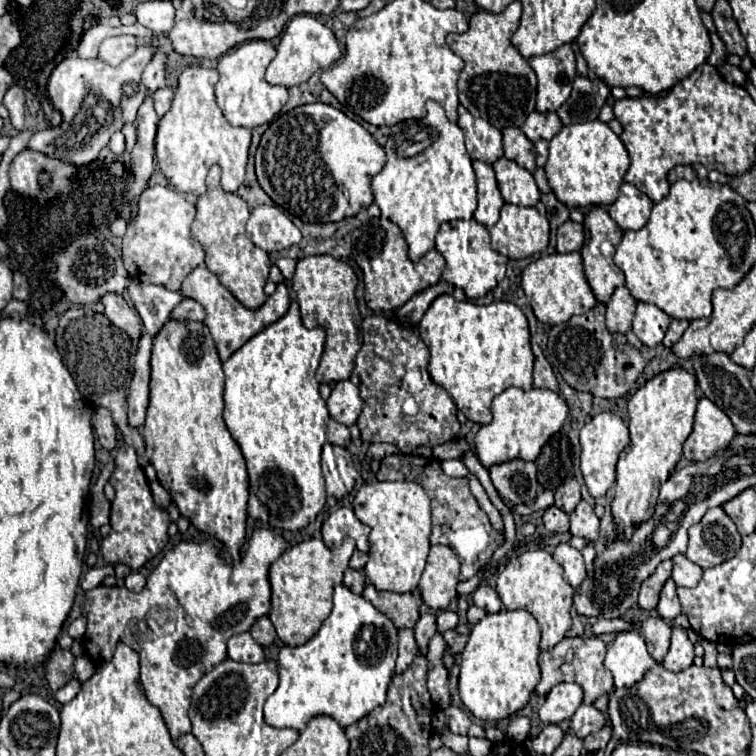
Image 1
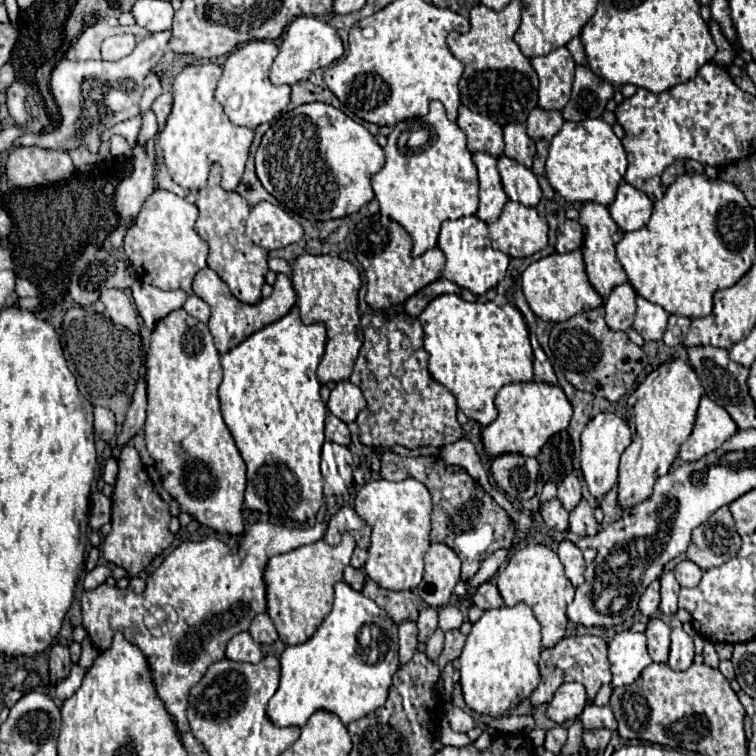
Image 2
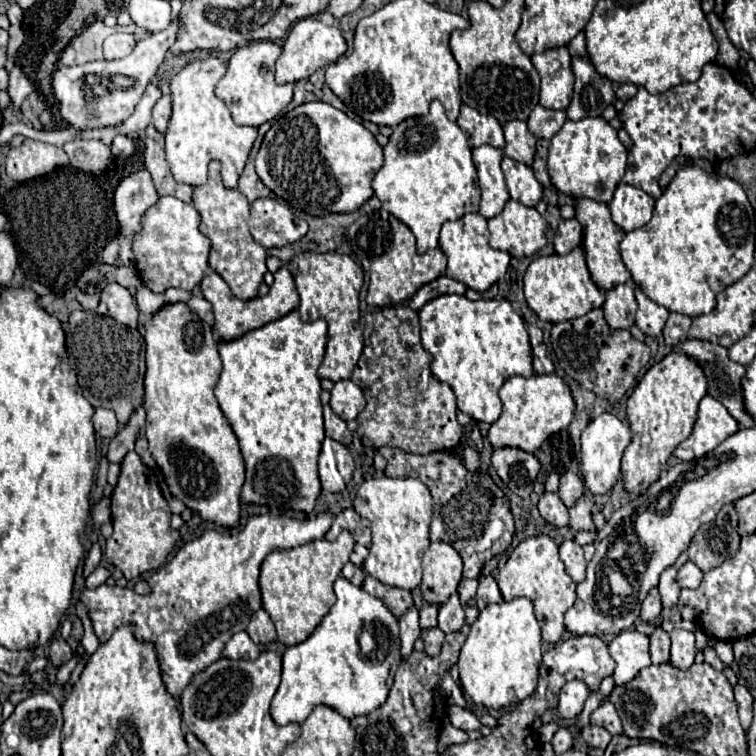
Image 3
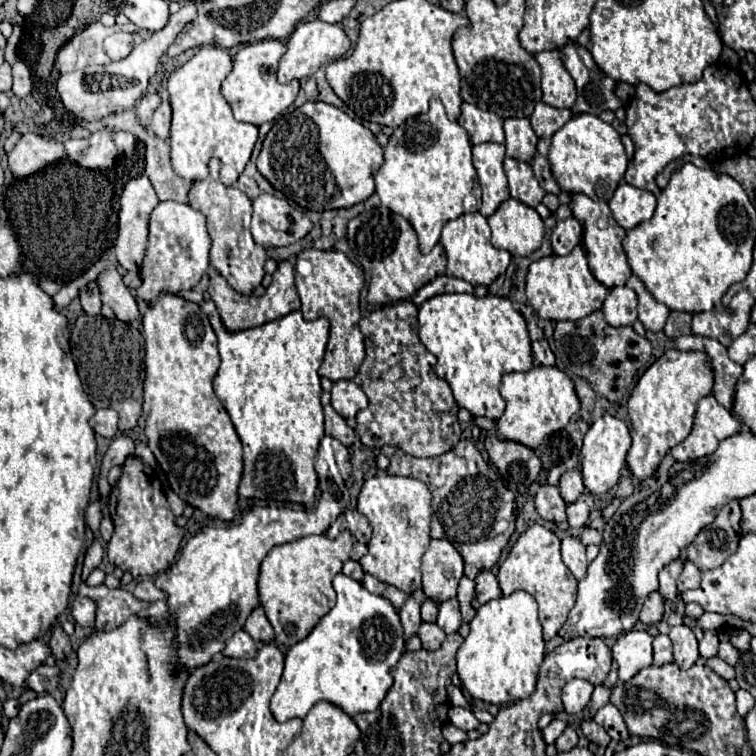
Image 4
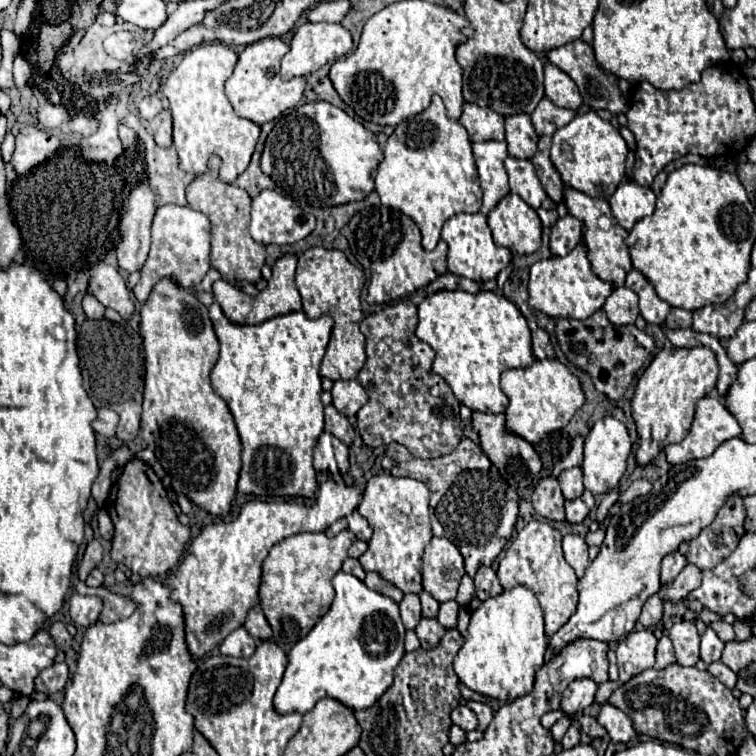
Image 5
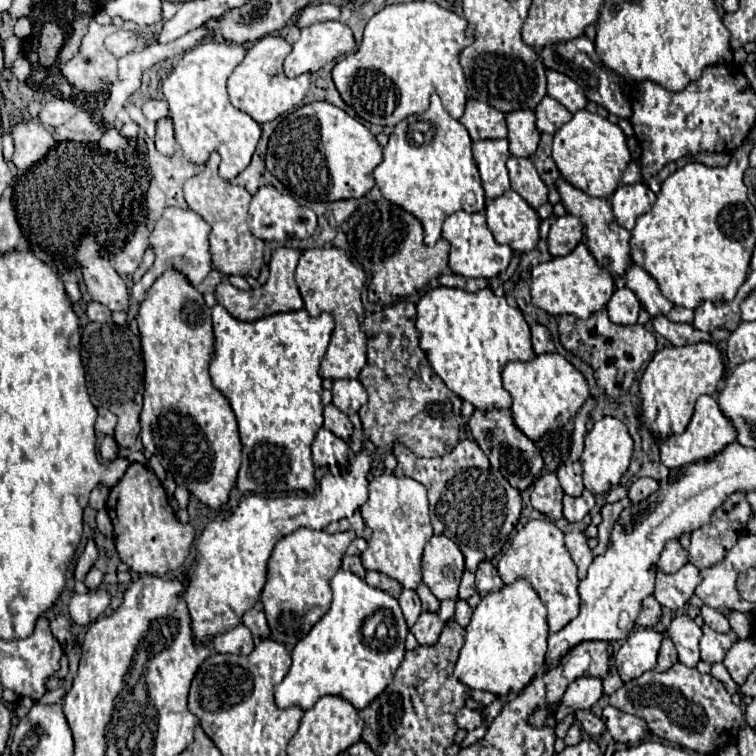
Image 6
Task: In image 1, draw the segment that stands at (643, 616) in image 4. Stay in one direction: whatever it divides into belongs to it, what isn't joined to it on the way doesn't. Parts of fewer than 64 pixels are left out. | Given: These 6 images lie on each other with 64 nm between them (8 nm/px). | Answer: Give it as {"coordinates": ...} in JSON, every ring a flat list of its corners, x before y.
{"coordinates":[[664,560,658,564,658,568,654,570,654,574,650,574,642,586,640,586,640,596,638,596,638,604,644,610,654,610,658,600,660,600,660,590,664,586,664,582,670,578,672,572,672,562]]}

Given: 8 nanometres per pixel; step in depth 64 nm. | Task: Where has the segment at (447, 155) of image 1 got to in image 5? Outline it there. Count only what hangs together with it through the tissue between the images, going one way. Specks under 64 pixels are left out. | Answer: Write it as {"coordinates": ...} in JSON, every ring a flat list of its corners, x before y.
{"coordinates":[[432,96,432,104,422,112,412,118,406,118,400,122,394,130,394,134,388,138,384,146,384,160,376,168,376,192,380,194,380,200,384,206,390,206,394,210,400,210,402,214,410,216,420,232,422,232,422,248,426,252,434,250,438,240,440,240,440,230,442,224,460,214,460,212,478,212,482,204,482,188,478,182,478,172,470,148,470,138,466,128,450,120,446,116,446,108,440,100,440,96]]}

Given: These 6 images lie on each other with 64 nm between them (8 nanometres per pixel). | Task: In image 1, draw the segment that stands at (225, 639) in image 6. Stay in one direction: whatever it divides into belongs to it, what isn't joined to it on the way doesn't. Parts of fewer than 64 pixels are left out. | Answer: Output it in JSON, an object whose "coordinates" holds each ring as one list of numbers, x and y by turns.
{"coordinates":[[244,632,244,634,236,634,228,640,228,658,236,660,236,662,258,664,264,660,264,650,250,636,250,632]]}

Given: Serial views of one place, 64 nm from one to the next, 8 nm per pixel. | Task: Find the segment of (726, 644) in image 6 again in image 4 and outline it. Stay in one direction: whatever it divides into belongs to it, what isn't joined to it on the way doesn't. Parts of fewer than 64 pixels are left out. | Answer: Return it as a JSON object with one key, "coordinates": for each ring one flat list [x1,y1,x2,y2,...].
{"coordinates":[[708,630,708,632,704,632,704,638,700,640,700,656,704,660,708,660,716,654,718,654,718,636,714,630]]}

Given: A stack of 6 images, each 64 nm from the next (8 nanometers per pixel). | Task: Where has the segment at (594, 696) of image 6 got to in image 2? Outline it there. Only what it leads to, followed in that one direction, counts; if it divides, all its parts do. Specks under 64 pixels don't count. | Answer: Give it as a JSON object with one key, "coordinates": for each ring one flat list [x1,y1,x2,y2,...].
{"coordinates":[[566,682,562,686,558,686,558,690,554,692,552,700,546,706,546,718,562,724,566,720,574,720,582,708,586,706,586,692,582,684,576,682]]}

